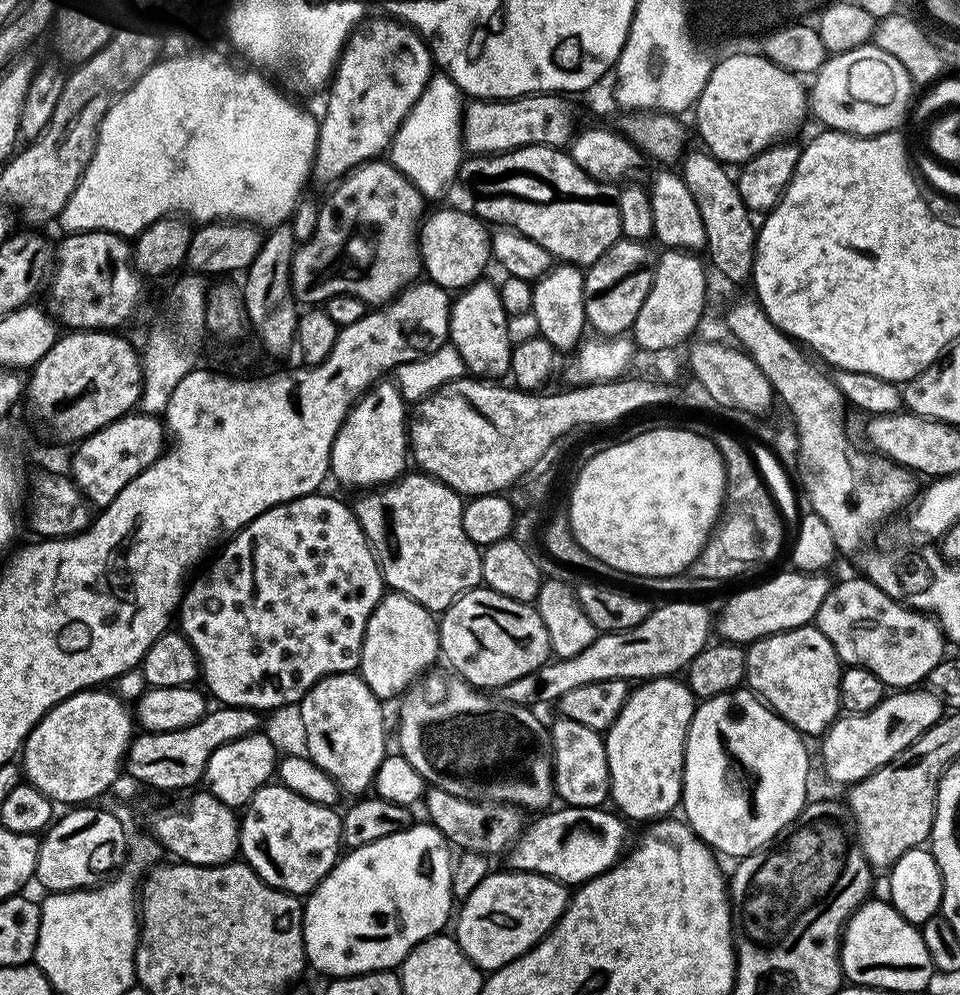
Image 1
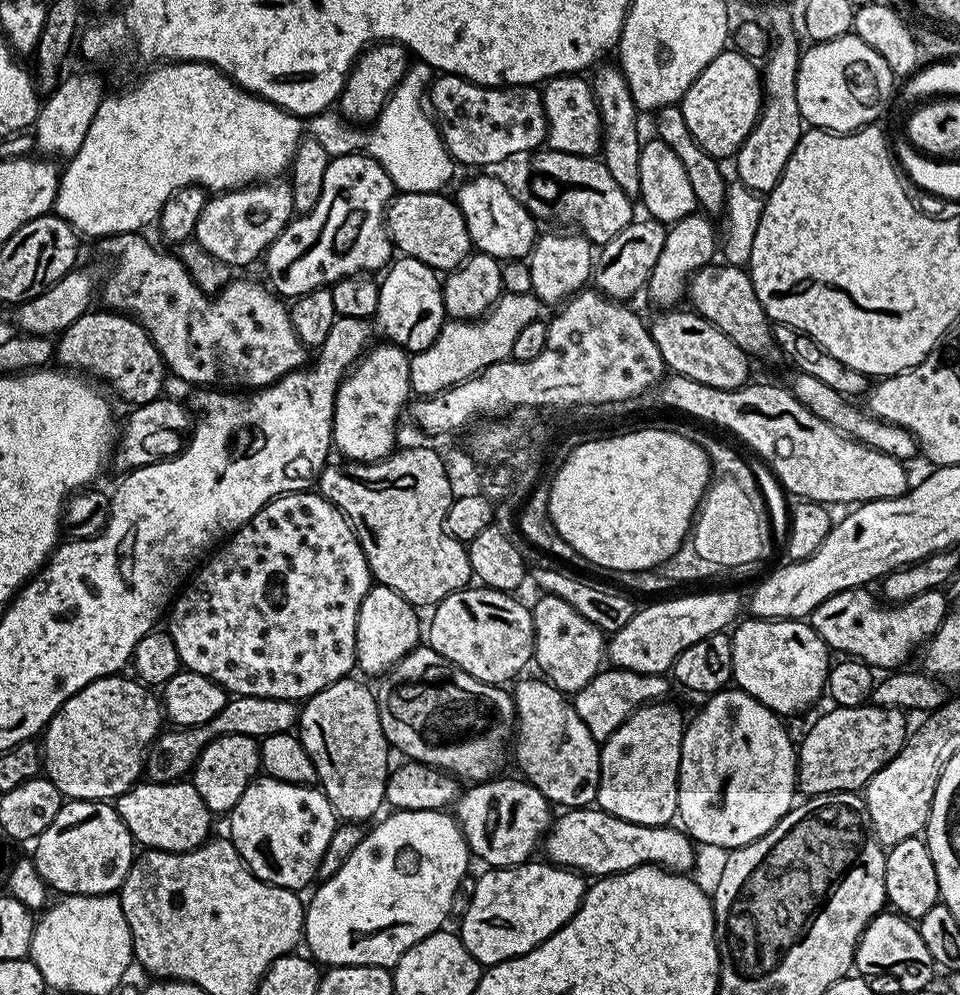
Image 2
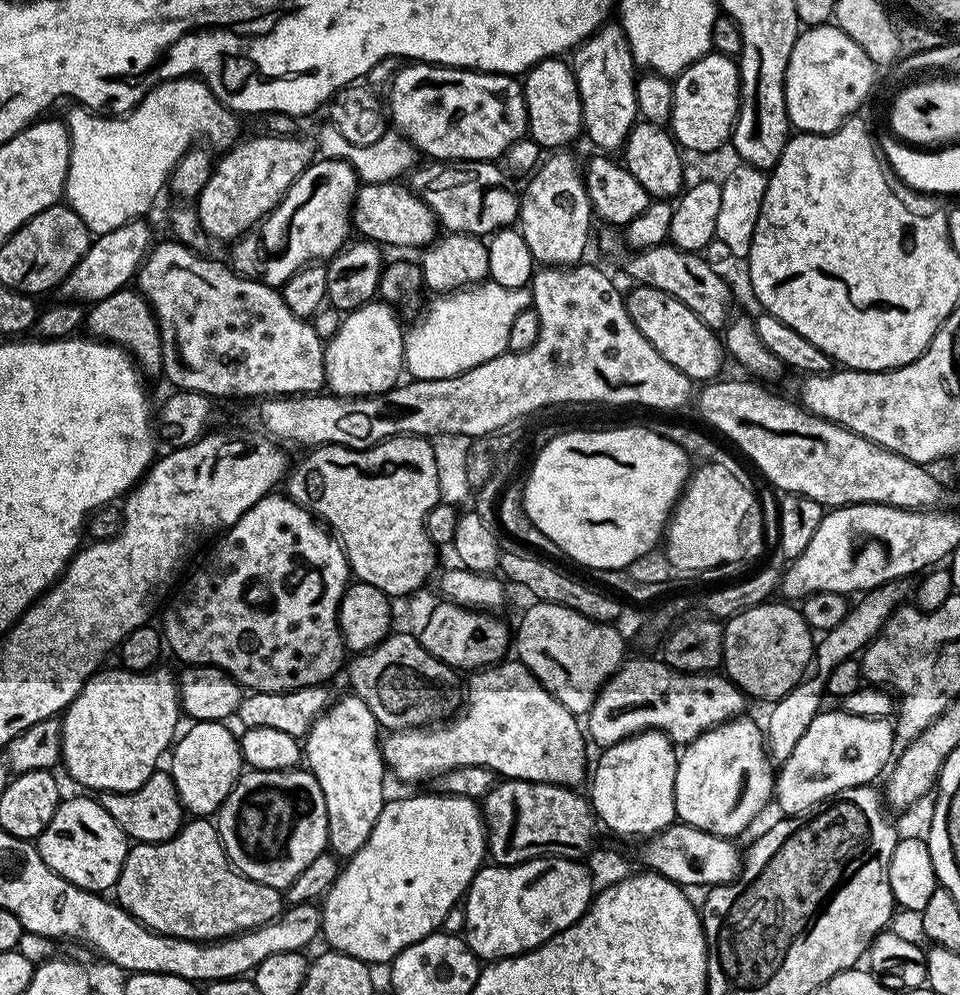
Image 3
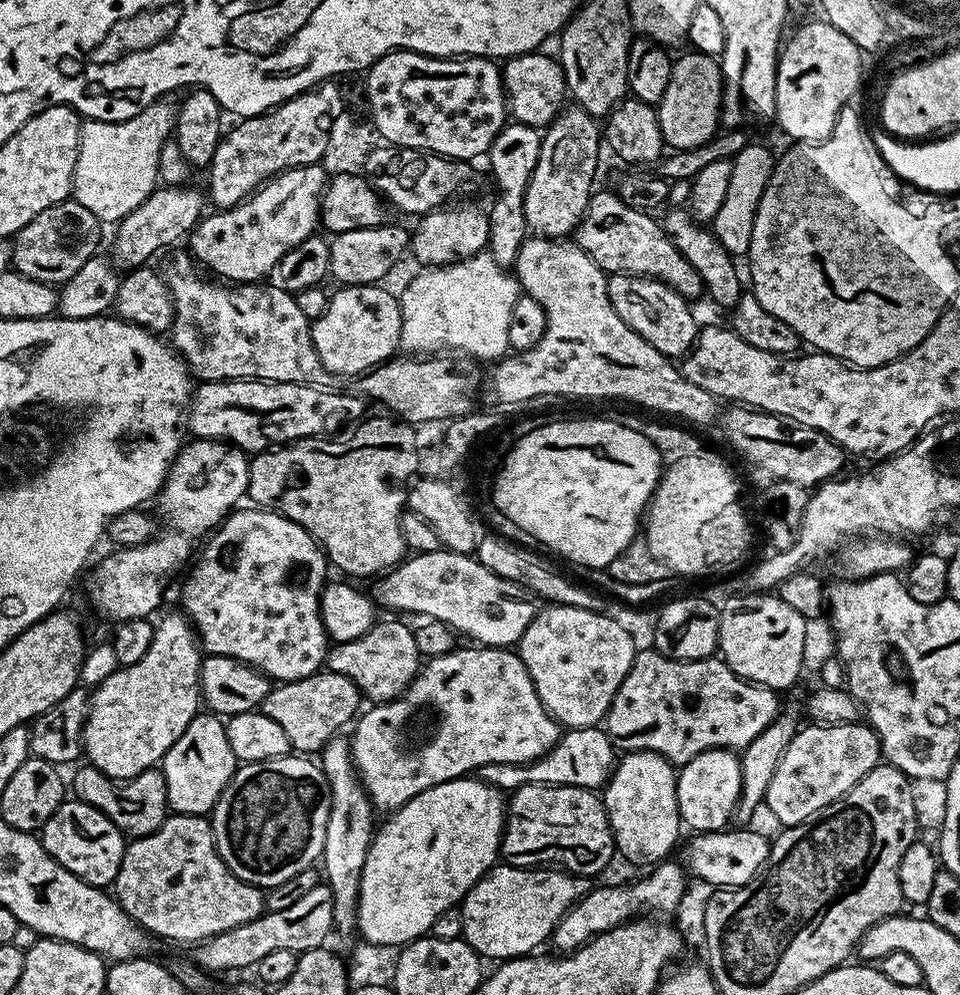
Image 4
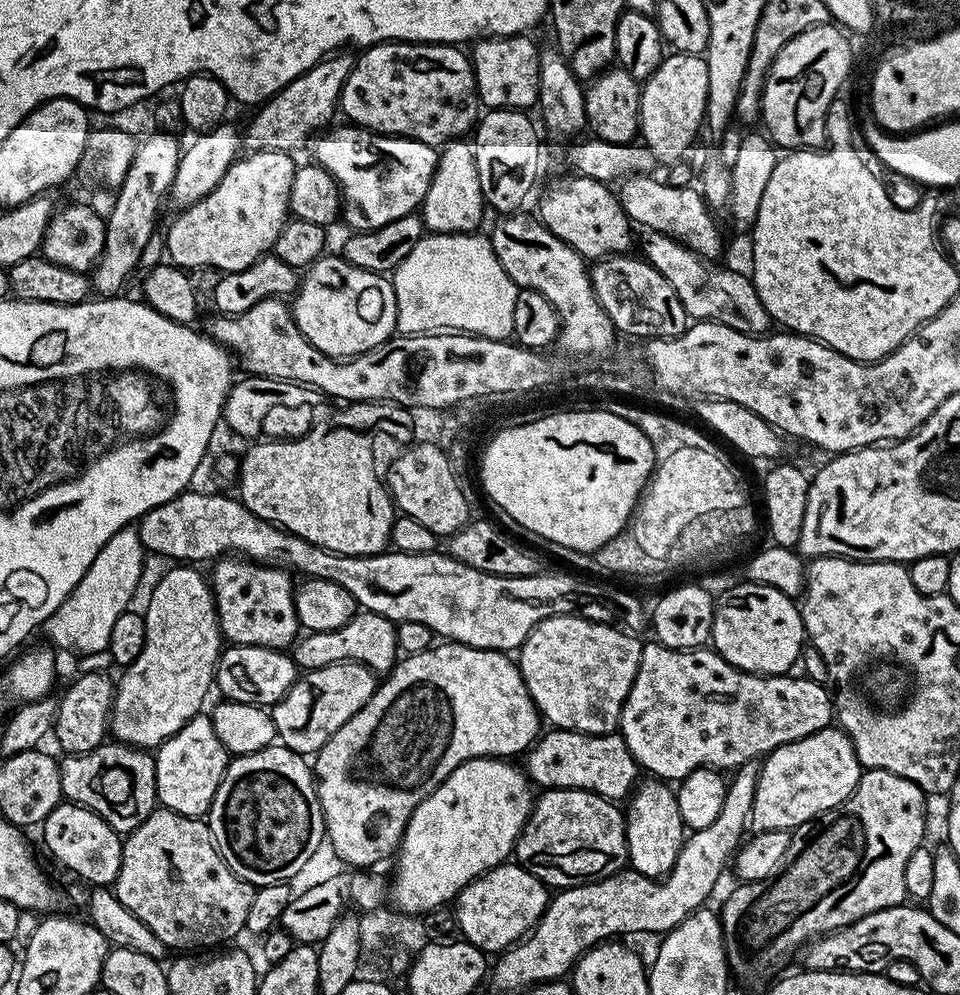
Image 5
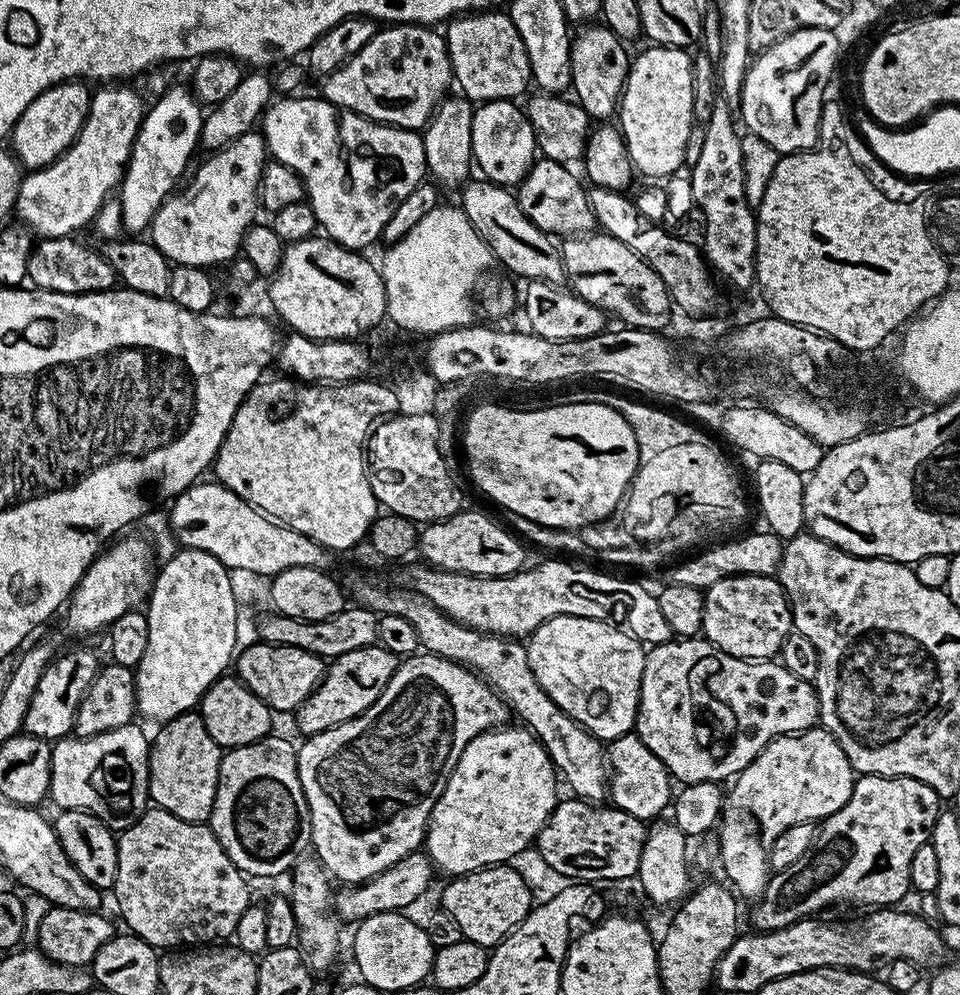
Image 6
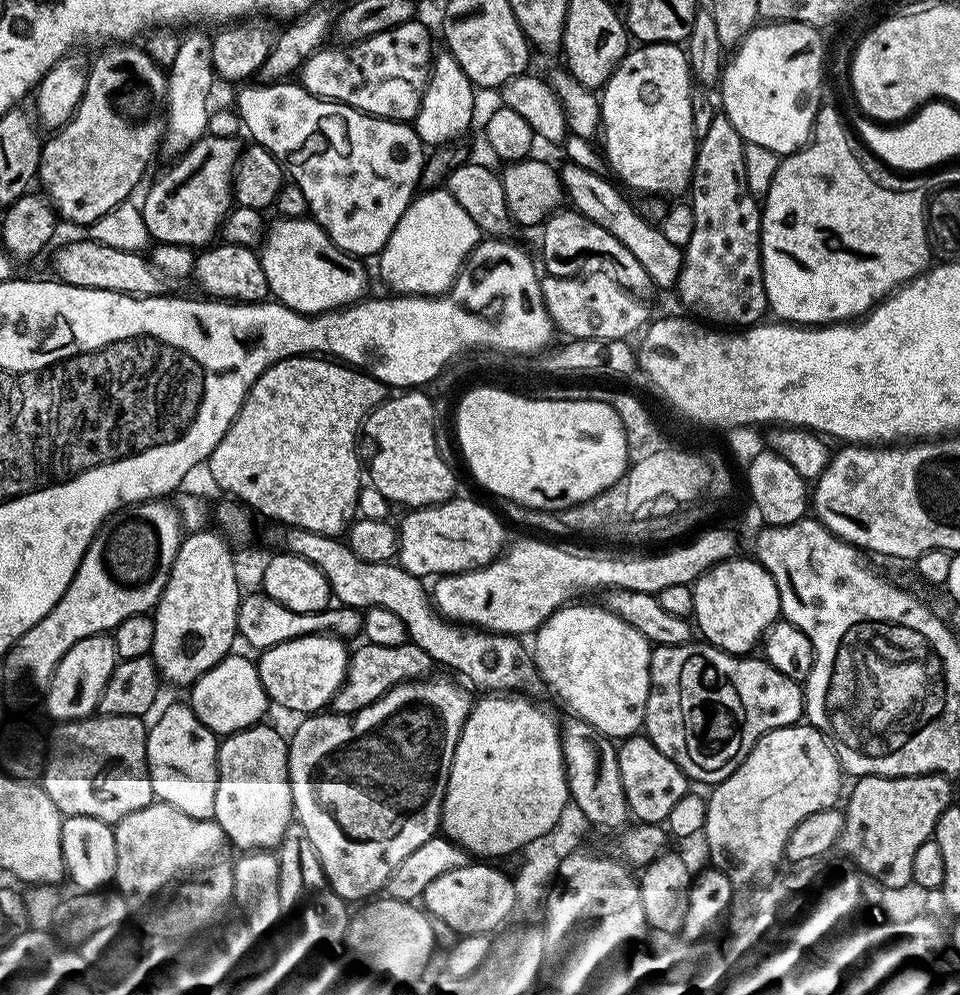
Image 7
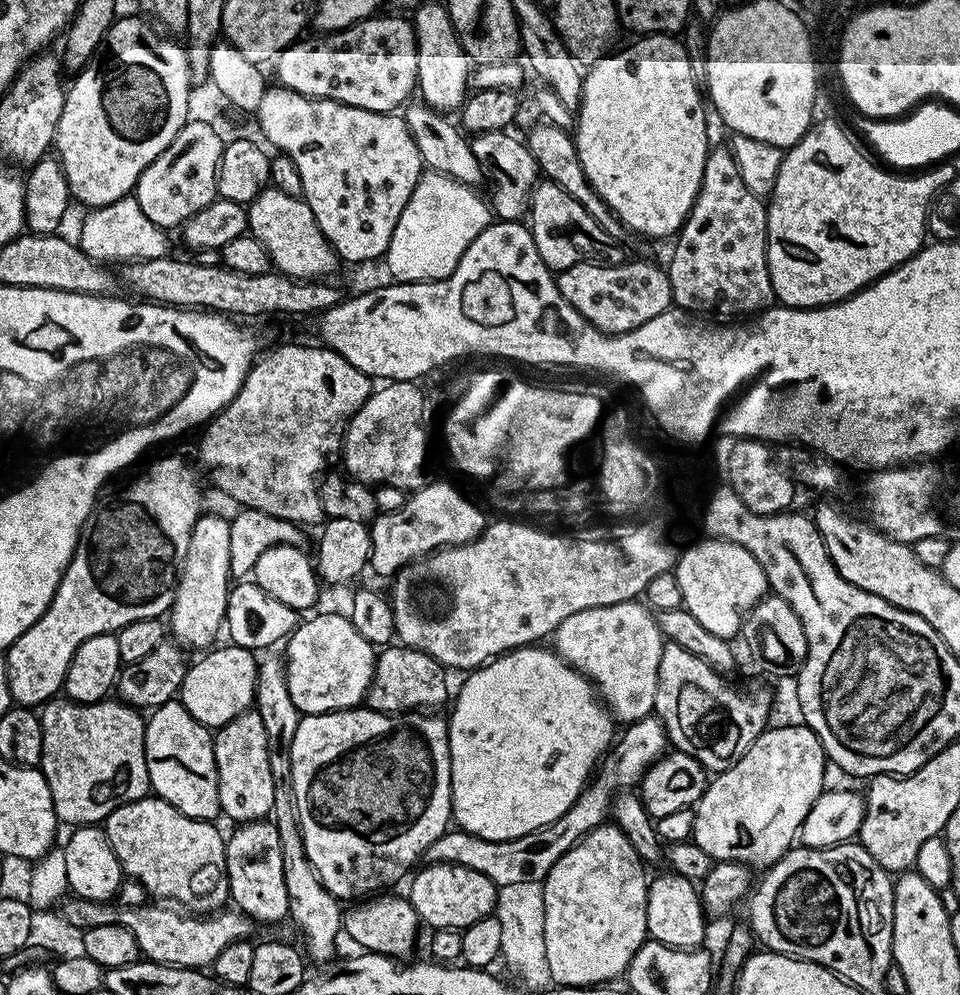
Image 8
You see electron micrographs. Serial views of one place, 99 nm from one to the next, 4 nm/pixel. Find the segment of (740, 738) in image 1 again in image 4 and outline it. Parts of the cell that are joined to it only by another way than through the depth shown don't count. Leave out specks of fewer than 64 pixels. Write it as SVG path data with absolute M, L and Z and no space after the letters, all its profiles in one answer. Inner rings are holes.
M711 748L679 769L676 777L676 801L680 807L681 821L687 827L689 824L693 833L719 832L729 827L742 786L740 759L735 751Z

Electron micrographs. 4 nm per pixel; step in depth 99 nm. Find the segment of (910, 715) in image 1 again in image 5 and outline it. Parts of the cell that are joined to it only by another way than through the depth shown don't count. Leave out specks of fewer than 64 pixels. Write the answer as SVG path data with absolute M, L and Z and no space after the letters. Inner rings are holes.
M829 726L801 740L783 744L782 747L767 753L759 765L759 776L750 819L751 827L756 832L769 832L779 828L795 830L807 820L814 820L826 810L842 803L856 789L861 775L860 760L856 756L854 746L843 728L839 726Z

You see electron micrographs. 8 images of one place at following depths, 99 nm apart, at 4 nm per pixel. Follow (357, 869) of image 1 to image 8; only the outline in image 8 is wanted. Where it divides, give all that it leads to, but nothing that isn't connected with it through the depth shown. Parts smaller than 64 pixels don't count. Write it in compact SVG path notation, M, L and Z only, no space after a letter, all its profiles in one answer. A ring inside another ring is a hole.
M525 646L513 648L488 661L487 664L469 671L460 688L460 693L455 693L454 703L451 705L452 716L447 717L448 745L450 746L450 766L452 767L452 820L463 831L474 834L478 838L486 838L494 842L522 838L522 834L530 834L539 828L545 828L550 822L562 818L566 810L570 810L580 797L594 769L601 763L602 757L613 747L614 732L612 724L614 717L607 707L598 699L598 692L590 683L588 677L571 668L551 647Z

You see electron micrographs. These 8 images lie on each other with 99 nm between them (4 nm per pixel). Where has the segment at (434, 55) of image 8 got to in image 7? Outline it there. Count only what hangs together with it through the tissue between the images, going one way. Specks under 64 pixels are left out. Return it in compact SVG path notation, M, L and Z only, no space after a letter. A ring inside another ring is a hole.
M444 50L432 61L432 75L428 77L428 85L422 98L422 106L418 110L414 127L420 140L426 146L439 146L459 140L464 131L472 124L472 115L476 112L477 89L466 78L462 66L452 57L452 53Z

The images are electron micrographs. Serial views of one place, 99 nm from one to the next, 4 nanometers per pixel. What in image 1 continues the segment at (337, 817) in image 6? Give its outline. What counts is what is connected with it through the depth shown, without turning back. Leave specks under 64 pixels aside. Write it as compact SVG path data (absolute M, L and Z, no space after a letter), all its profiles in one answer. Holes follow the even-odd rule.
M556 718L550 724L550 755L554 773L554 792L565 805L599 808L610 796L610 770L604 736L579 722Z

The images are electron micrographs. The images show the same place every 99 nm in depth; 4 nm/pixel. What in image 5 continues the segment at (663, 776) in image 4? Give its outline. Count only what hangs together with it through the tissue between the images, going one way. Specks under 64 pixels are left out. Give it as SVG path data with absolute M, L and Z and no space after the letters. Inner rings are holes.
M648 778L648 781L643 784L644 781L633 791L627 801L628 806L626 804L627 863L633 872L663 878L667 876L678 858L680 848L686 839L686 825L678 810L676 793L665 781L659 778Z

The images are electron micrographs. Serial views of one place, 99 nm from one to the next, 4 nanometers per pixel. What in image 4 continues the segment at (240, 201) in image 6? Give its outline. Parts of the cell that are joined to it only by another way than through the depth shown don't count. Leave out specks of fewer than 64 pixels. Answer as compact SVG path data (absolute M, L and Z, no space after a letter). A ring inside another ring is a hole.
M307 164L280 172L271 180L264 181L240 204L213 211L213 216L205 215L190 233L191 255L201 265L209 264L217 272L217 277L225 276L220 277L225 281L263 281L267 272L268 275L275 273L277 262L289 250L317 231L320 195L324 192L325 183L326 173L320 164Z

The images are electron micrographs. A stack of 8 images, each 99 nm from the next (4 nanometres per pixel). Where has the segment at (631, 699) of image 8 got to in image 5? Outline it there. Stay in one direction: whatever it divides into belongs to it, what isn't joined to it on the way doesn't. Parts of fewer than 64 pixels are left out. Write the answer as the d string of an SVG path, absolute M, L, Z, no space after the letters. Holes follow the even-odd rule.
M551 616L538 622L518 649L518 663L530 698L536 703L541 717L547 723L549 720L553 729L565 728L595 736L616 732L626 694L630 694L630 686L638 674L642 644L636 640L639 639L635 635L619 627L584 620L580 616Z

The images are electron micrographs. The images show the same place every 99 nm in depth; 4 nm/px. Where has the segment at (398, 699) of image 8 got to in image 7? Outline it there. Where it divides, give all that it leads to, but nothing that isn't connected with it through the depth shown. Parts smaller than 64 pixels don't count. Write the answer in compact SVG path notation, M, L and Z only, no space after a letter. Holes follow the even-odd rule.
M411 642L402 646L378 646L361 643L357 652L348 658L348 669L344 675L344 685L336 691L331 707L340 714L355 714L370 706L378 698L385 696L396 684L406 680L419 680L427 677L434 661L417 644Z

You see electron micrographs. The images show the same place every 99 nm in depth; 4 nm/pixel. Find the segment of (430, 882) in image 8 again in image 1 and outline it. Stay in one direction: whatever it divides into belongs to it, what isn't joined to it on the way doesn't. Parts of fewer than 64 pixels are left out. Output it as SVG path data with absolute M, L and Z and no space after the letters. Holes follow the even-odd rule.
M493 871L459 905L454 935L464 953L481 970L506 966L545 936L568 907L570 892L565 885L533 872Z

